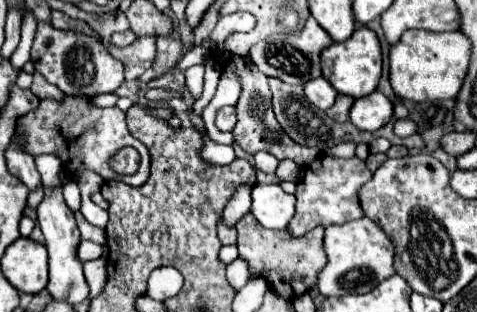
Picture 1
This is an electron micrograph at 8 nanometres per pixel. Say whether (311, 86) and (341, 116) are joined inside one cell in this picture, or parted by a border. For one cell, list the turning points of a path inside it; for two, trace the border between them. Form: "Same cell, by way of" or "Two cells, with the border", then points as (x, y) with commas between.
Two cells, with the border (326, 112), (328, 109), (330, 109), (330, 107), (332, 107), (332, 105), (334, 105), (339, 94)

